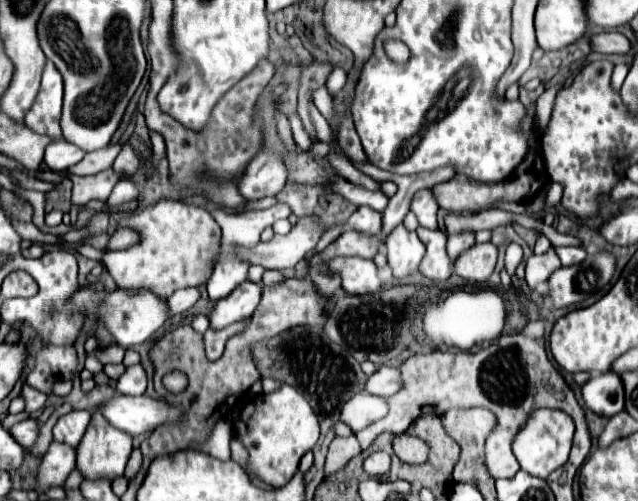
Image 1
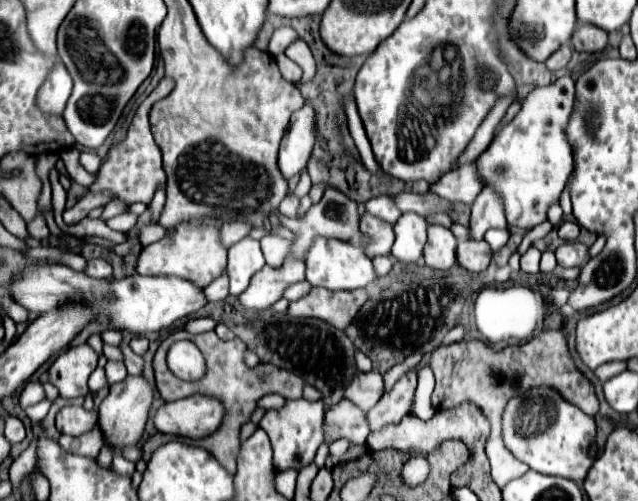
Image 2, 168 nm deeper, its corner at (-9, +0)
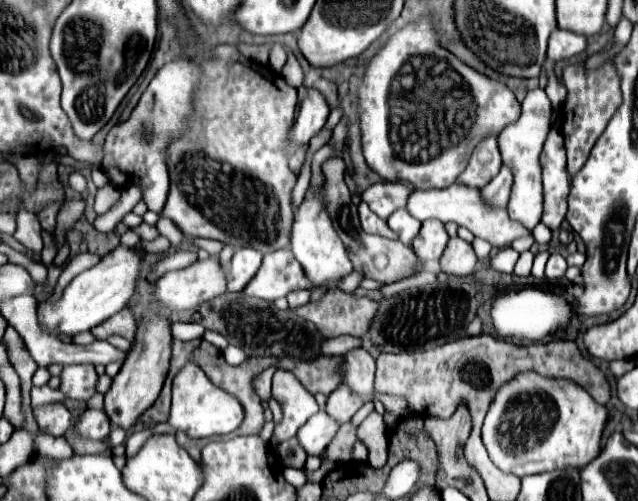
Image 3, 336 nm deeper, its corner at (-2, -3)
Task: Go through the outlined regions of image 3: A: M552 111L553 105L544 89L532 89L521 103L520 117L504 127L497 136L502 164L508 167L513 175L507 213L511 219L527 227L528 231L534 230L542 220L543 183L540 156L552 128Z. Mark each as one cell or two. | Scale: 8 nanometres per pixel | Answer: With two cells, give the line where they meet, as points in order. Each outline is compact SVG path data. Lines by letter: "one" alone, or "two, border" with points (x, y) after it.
A: one

